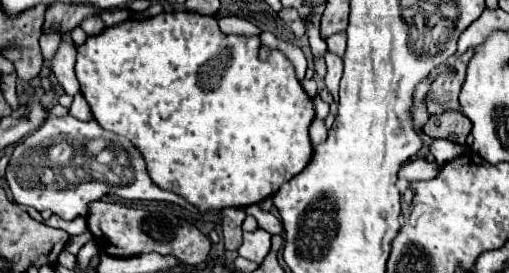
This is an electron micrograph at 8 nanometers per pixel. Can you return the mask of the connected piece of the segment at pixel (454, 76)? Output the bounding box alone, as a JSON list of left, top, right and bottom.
[428,49,474,113]

